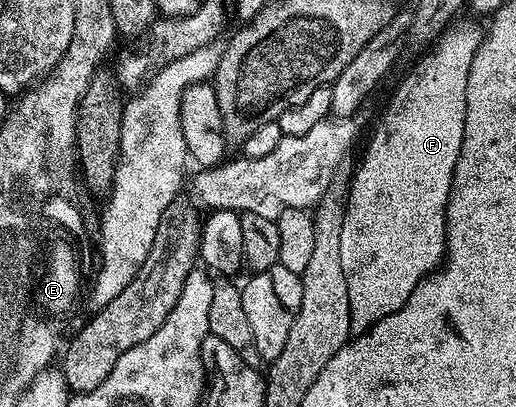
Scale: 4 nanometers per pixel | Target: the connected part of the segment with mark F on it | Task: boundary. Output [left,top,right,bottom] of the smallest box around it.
[339,29,483,335]

